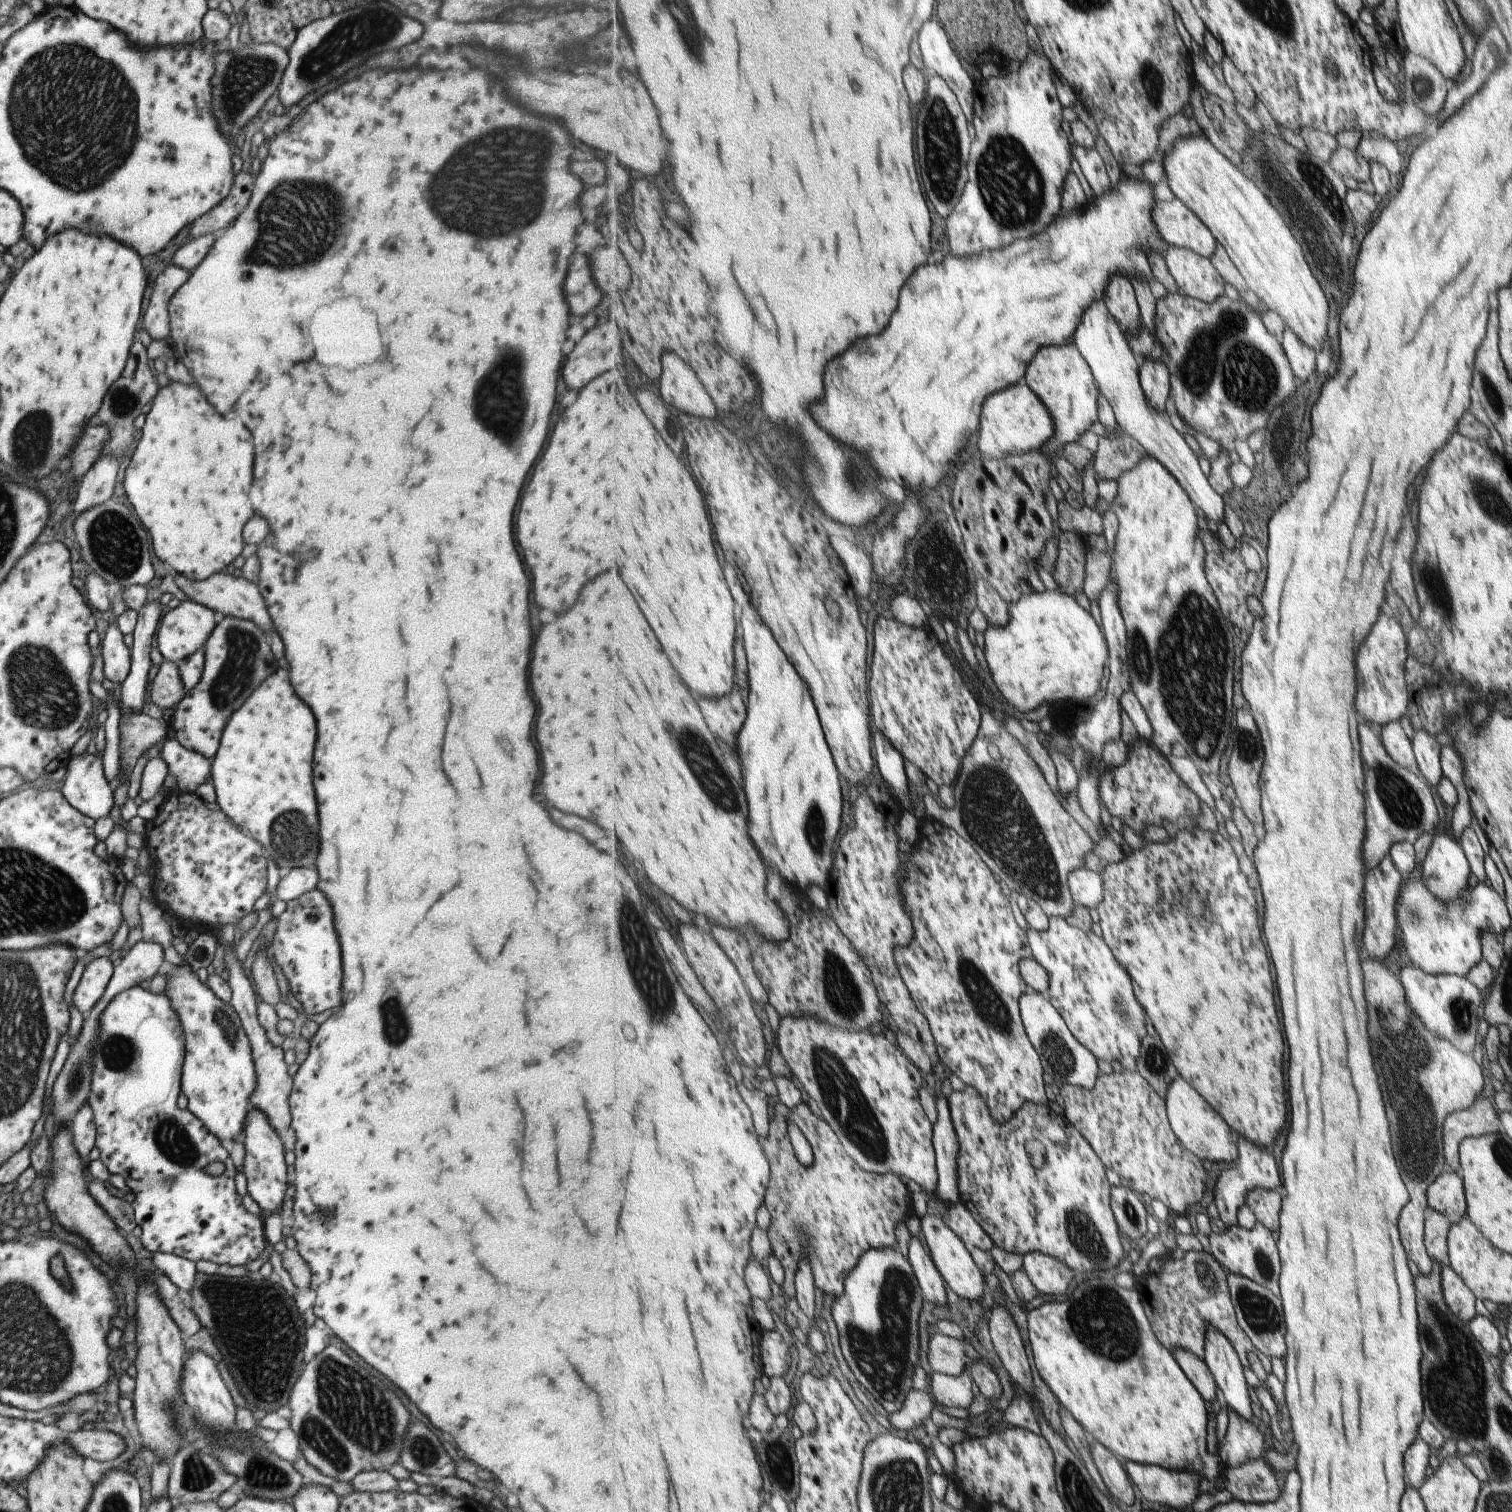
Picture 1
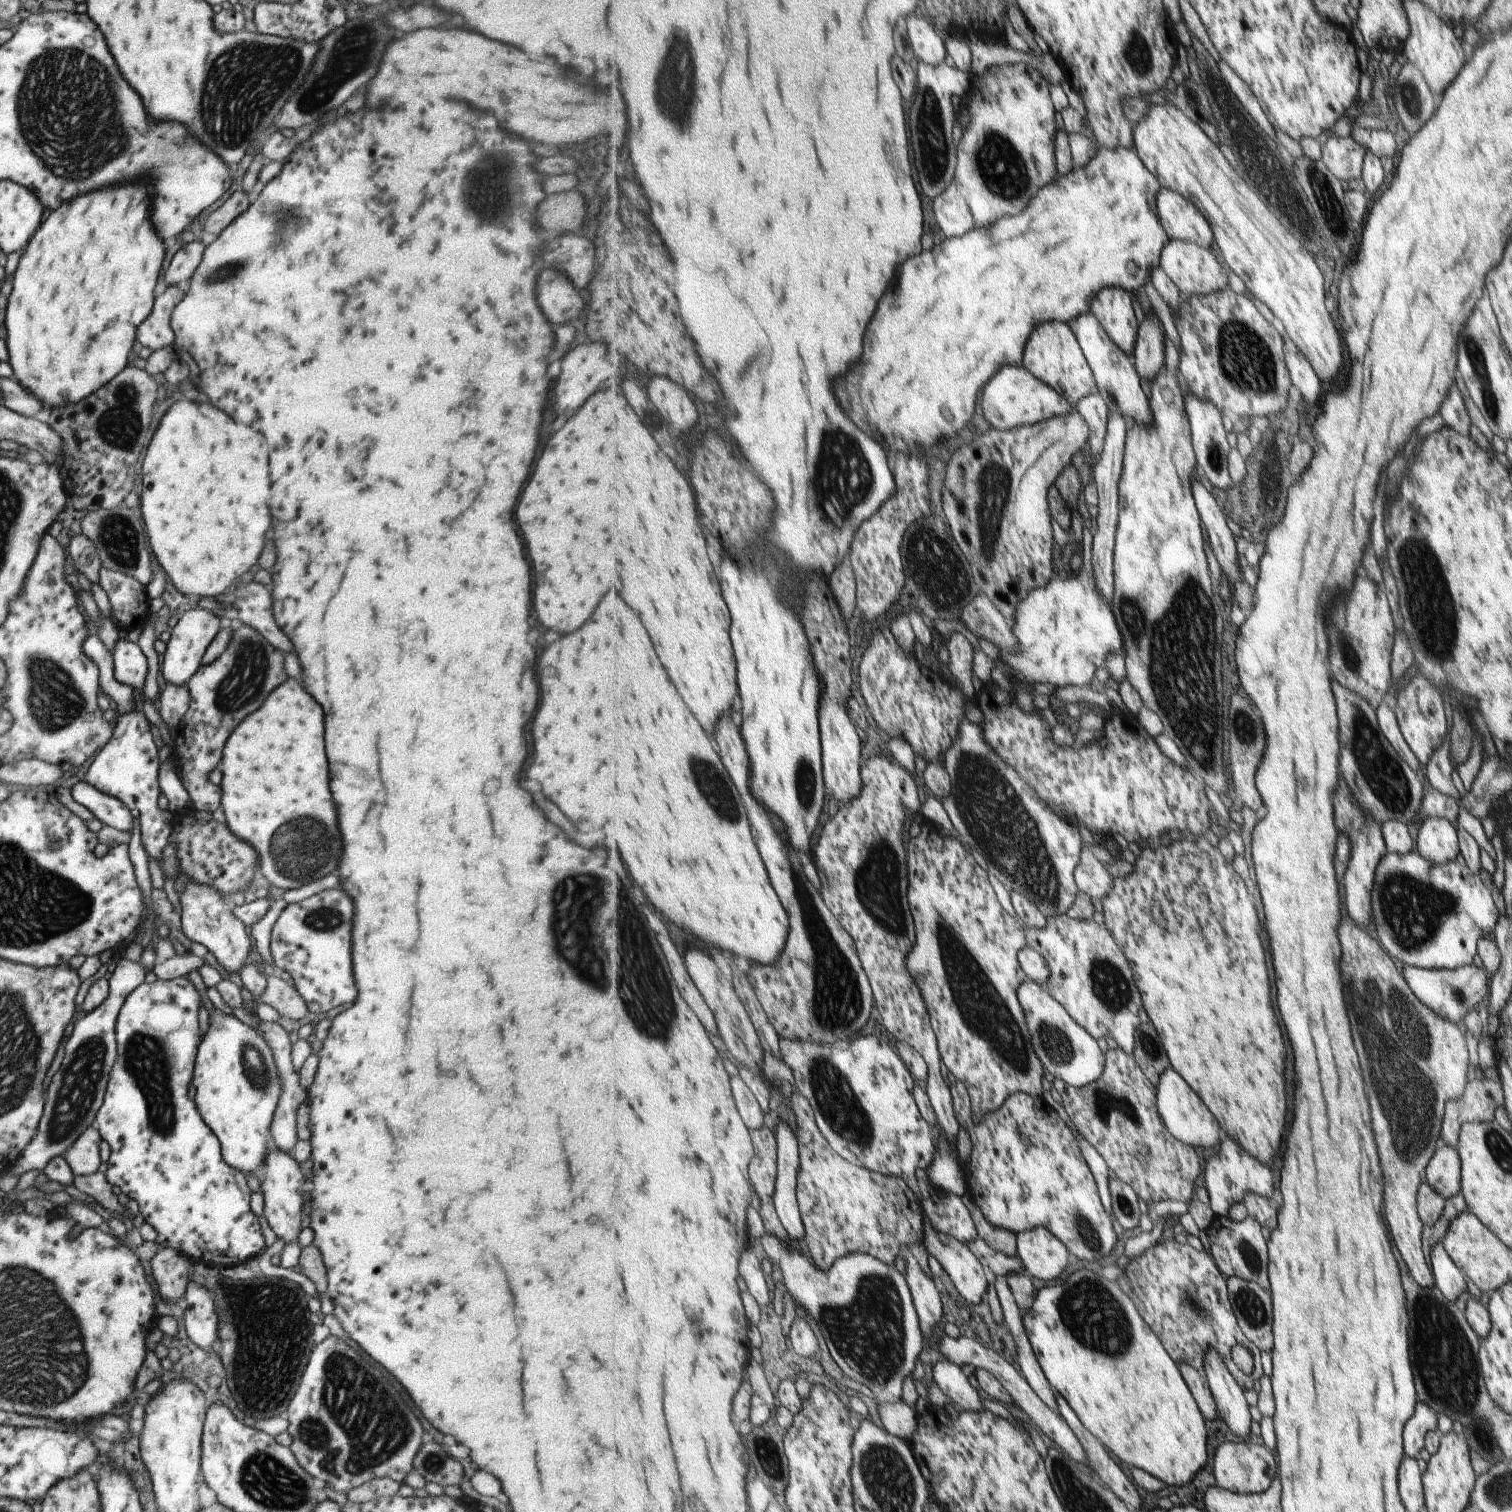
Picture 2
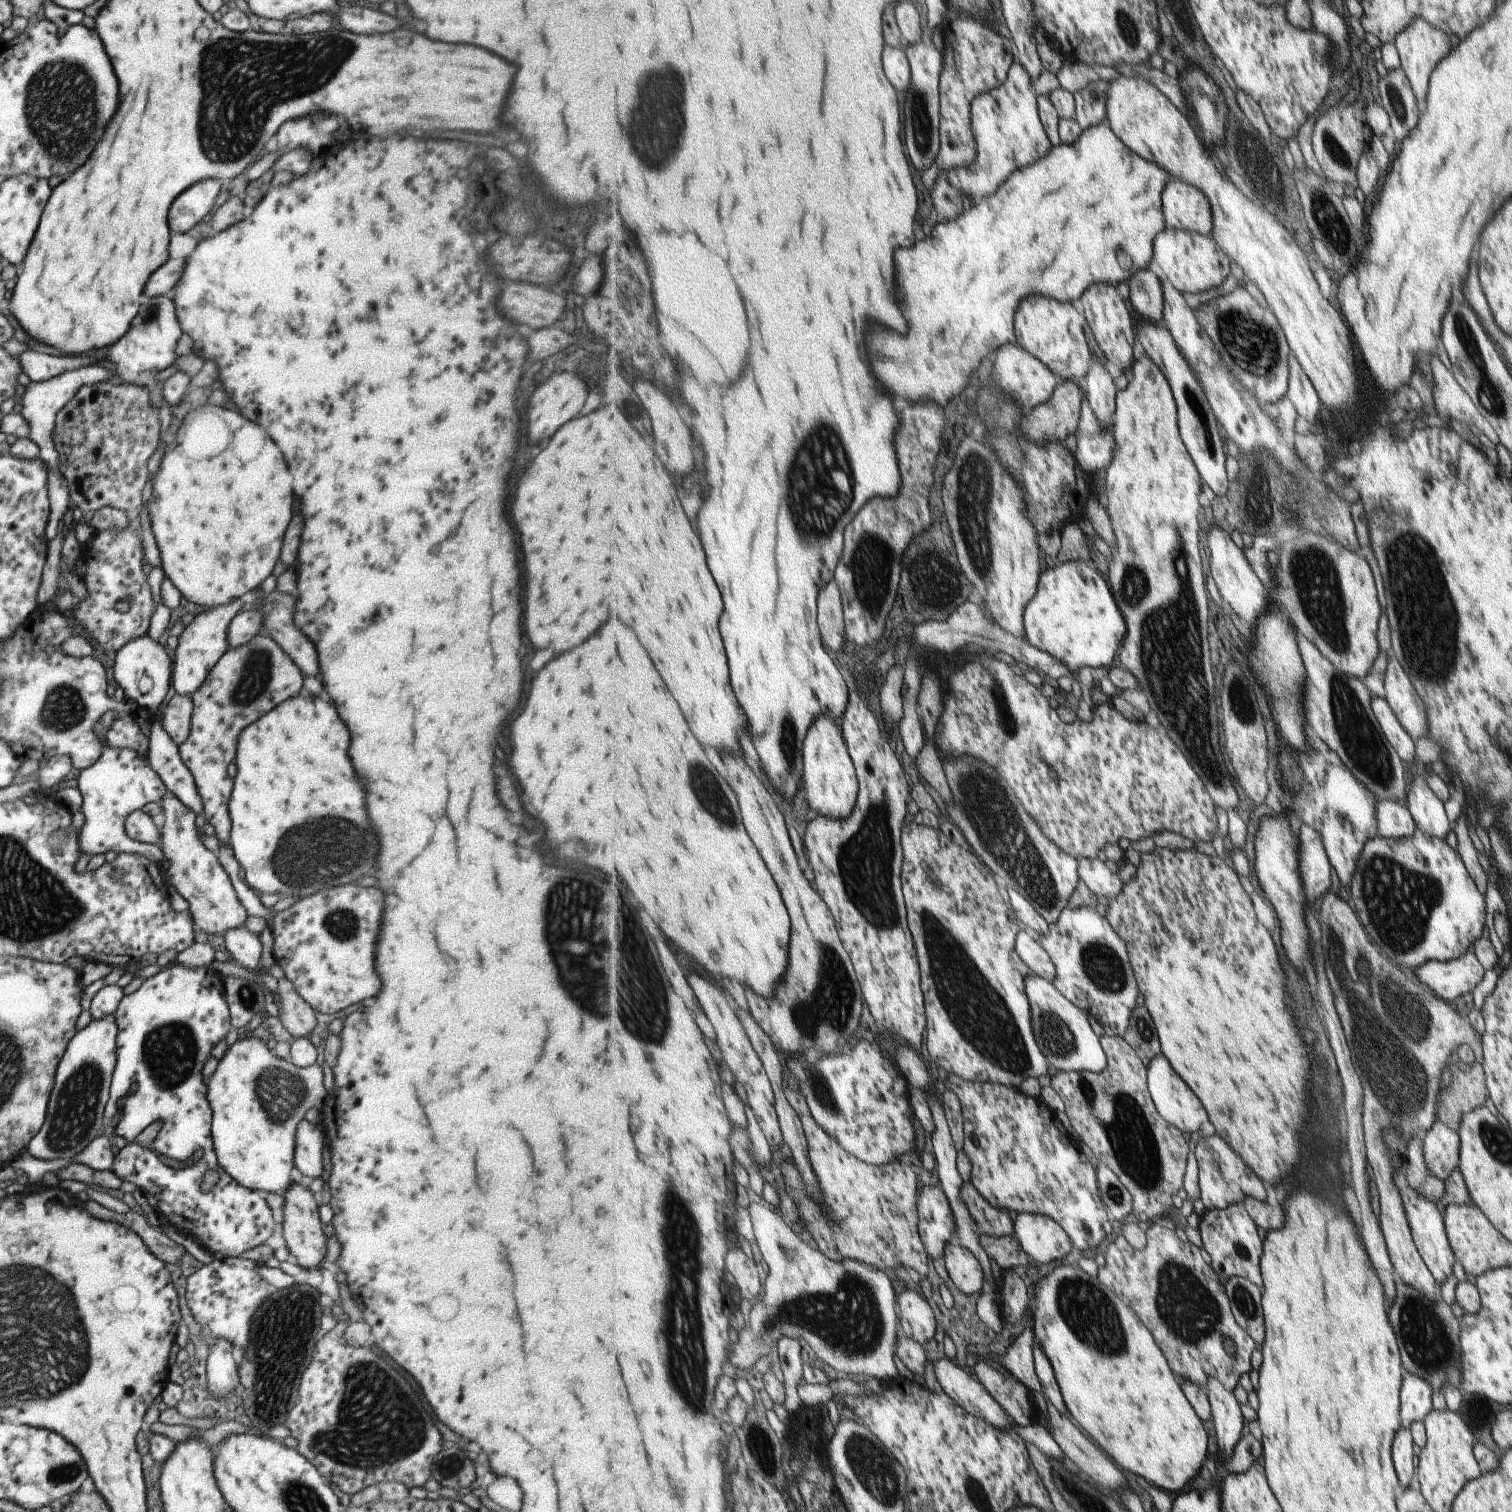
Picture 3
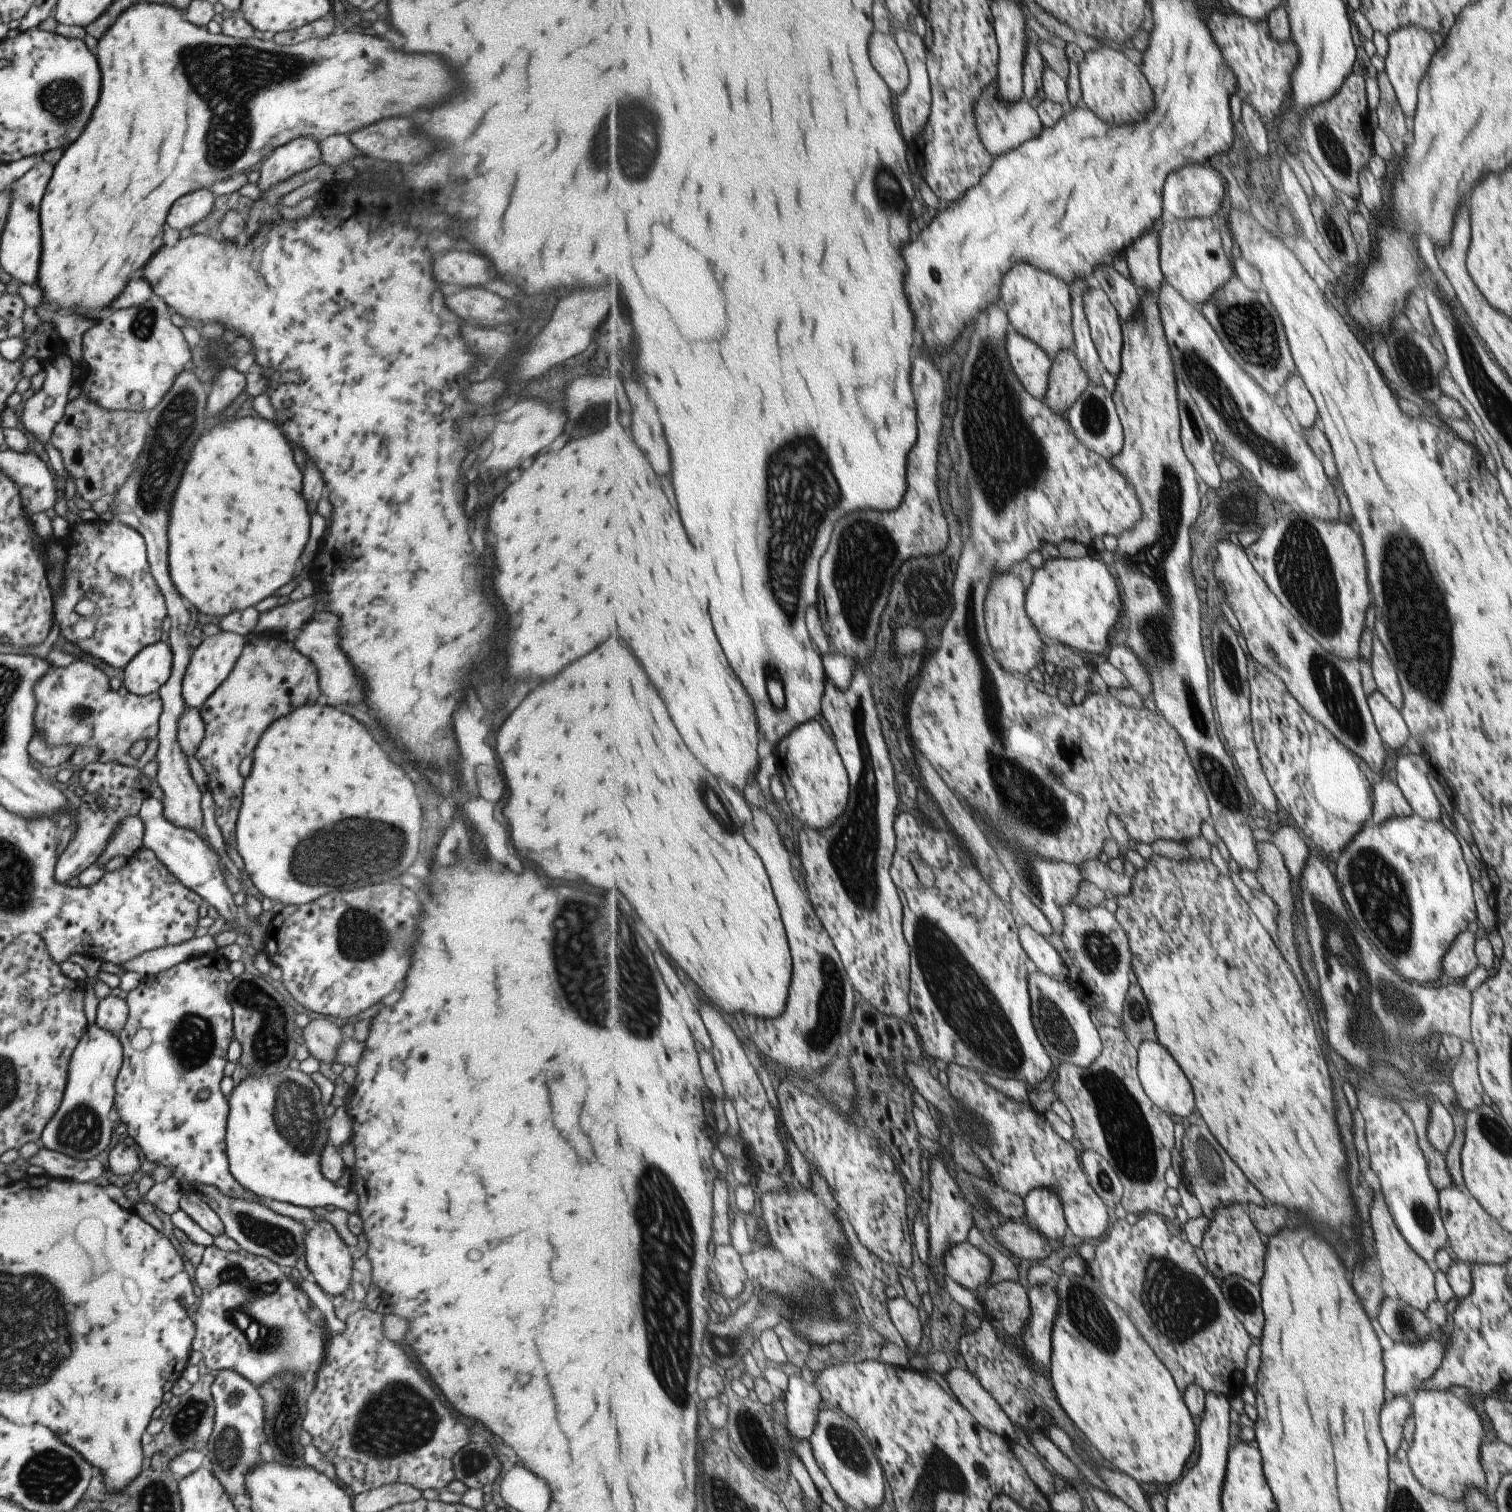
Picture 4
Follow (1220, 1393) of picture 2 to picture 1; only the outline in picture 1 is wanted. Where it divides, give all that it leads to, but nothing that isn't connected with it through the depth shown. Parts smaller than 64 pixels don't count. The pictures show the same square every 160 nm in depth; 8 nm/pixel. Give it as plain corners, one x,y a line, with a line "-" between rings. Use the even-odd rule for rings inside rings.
1213,1325
1208,1328
1205,1348
1205,1362
1213,1371
1228,1408
1249,1420
1253,1416
1253,1408
1240,1354
1230,1338

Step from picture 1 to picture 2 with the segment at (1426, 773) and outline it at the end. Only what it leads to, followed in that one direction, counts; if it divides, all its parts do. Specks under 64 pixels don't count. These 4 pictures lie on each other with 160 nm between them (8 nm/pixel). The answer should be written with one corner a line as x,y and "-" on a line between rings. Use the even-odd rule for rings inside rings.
1421,675
1415,676
1403,688
1405,689
1399,692
1397,703
1395,702
1394,705
1390,706
1394,712
1403,740
1415,755
1418,763
1423,766
1423,764
1427,764
1432,752
1441,747
1443,738
1445,738
1445,730
1447,730
1445,722
1447,720
1443,715
1441,696
1434,684

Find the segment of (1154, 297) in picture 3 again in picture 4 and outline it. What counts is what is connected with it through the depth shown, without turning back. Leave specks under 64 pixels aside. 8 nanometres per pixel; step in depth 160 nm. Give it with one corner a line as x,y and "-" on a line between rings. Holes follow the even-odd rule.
1161,225
1154,226
1129,250
1125,250
1124,256
1131,280
1143,290
1143,293
1153,293
1156,297
1159,297
1162,284
1166,280
1160,265
1160,228

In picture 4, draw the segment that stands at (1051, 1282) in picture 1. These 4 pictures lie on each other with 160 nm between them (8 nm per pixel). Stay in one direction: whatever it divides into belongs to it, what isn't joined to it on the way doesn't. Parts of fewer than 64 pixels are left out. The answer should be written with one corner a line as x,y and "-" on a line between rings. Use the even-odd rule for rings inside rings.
1039,1189
1024,1198
1026,1223
1051,1242
1063,1240
1069,1228
1060,1196
1051,1189

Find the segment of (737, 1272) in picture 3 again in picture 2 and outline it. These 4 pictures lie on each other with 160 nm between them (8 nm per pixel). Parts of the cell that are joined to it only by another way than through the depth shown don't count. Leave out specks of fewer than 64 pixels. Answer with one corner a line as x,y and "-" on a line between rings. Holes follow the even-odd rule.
749,1245
749,1250
745,1250
745,1258
741,1260
741,1278
745,1280
747,1290
762,1307
771,1303
771,1290
769,1290
765,1274
763,1274
767,1267
763,1260
757,1258
753,1247

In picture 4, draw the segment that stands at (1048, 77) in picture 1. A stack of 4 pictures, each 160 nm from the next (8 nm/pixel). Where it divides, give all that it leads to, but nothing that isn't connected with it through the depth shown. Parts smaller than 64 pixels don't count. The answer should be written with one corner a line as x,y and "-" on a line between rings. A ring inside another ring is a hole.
993,81
987,89
984,89
983,96
976,102
976,121
981,140
994,160
1039,137
1045,128
1038,110
1033,108
1027,99
1023,98
1017,102
1004,99
997,81

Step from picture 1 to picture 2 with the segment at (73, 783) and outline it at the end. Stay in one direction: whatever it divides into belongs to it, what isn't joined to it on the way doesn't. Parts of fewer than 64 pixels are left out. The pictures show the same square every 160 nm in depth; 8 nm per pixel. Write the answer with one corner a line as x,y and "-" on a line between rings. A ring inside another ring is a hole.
83,779
72,785
69,792
72,799
87,808
99,822
131,832
131,822
134,818
129,814
129,809
116,798
97,790

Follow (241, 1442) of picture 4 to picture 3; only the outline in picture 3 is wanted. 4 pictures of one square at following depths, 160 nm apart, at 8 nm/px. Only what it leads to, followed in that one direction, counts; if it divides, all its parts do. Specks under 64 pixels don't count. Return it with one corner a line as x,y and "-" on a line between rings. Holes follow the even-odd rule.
214,1338
208,1346
206,1356
206,1387
208,1391
218,1399
239,1388
237,1382
237,1348
229,1341
222,1338

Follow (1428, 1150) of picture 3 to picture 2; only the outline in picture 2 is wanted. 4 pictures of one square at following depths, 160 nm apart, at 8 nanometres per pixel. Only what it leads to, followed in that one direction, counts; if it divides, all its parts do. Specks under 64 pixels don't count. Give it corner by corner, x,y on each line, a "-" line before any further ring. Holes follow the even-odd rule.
1439,1143
1426,1167
1427,1186
1444,1202
1460,1192
1460,1160
1456,1149

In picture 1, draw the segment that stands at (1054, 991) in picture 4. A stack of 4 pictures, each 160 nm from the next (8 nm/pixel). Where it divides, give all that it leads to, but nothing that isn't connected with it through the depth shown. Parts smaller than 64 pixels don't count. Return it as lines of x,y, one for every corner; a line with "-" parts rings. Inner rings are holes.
1035,990
1024,994
1021,1000
1021,1014
1033,1046
1040,1051
1044,1069
1047,1074
1051,1074
1055,1080
1061,1082
1059,1086
1070,1083
1073,1086
1092,1088
1096,1085
1101,1072
1096,1054
1085,1048
1075,1035
1071,1034
1071,1029
1065,1024
1063,1016
1046,996

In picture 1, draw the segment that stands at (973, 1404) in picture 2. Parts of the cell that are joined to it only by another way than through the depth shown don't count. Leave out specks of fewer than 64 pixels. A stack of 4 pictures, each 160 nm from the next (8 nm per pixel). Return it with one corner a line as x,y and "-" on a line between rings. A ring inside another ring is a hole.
969,1370
958,1377
933,1372
930,1388
938,1404
967,1410
973,1404
973,1382

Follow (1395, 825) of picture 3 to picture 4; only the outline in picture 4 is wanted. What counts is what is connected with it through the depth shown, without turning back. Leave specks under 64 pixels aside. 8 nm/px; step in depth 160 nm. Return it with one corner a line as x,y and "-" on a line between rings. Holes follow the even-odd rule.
1380,778
1373,786
1374,804
1371,820
1380,825
1393,817
1409,817
1413,812
1399,787

